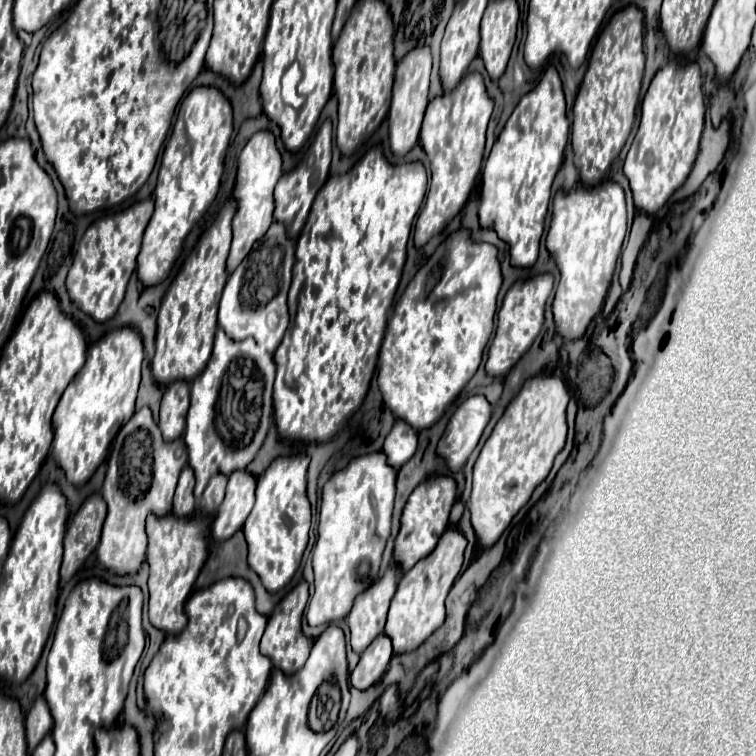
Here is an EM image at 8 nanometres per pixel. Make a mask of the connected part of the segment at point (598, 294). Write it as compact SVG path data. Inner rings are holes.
M609 180L593 188L579 186L577 190L555 194L553 220L545 244L561 274L553 298L557 340L579 340L585 334L591 320L601 312L607 290L611 286L625 232L625 192L617 182Z

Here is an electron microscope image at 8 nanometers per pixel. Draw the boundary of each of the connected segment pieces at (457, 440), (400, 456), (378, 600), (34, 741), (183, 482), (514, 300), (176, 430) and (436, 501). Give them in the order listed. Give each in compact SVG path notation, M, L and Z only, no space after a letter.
M471 396L455 410L437 446L437 454L447 462L451 472L459 472L465 466L489 418L491 404L485 396Z
M397 420L383 444L387 464L399 470L415 454L415 450L417 450L417 432L403 420Z
M391 566L381 580L371 584L359 598L351 614L347 616L347 624L351 628L351 648L361 654L381 632L385 626L385 616L395 594L399 580L399 566Z
M39 696L33 704L33 708L27 714L25 720L25 728L27 728L27 746L29 746L29 754L35 750L35 746L51 732L53 728L53 718L49 714L49 706L45 702L43 696Z
M185 468L181 472L177 490L175 490L175 500L173 500L173 514L177 518L187 518L195 512L195 498L193 498L193 486L195 486L195 476L191 468Z
M539 274L531 280L515 282L509 288L509 292L503 300L503 306L499 310L495 338L489 346L489 358L487 358L487 364L485 364L485 370L487 370L489 376L505 378L507 372L517 364L517 360L531 348L533 340L537 338L537 334L543 326L545 304L547 304L547 298L551 294L551 288L553 288L553 276L551 274Z
M173 382L167 386L161 402L159 428L167 442L181 438L185 430L185 416L189 410L189 384Z
M447 476L429 478L411 492L401 516L401 530L395 538L395 548L393 548L393 562L401 566L401 574L409 572L419 560L423 560L433 552L441 534L447 530L449 512L455 500L457 500L457 484L453 478Z

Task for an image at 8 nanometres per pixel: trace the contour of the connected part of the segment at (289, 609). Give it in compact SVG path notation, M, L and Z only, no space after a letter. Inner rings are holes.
M303 580L297 588L293 588L279 602L277 610L269 616L267 630L261 640L261 654L267 656L273 662L273 666L277 670L281 670L283 674L295 674L307 662L309 652L311 652L311 640L305 638L301 632L301 618L303 618L303 610L307 606L307 600L309 600L309 590L307 590L307 582Z

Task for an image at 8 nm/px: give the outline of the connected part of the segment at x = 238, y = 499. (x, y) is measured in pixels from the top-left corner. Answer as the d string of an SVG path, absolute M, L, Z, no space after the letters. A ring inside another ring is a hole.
M235 472L229 478L227 494L219 506L213 522L211 536L217 542L229 540L237 530L243 528L253 504L255 504L257 480L249 472Z

